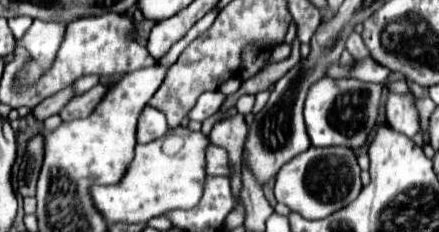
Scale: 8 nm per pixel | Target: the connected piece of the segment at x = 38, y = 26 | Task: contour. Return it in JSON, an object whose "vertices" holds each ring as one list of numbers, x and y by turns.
{"vertices":[[34,20,34,24,28,28,28,32,20,40,16,40,16,46,26,48,32,56,30,66,24,70,26,78,36,78,42,70,46,70,46,66,50,66,60,42,62,42,64,28,66,26,58,24,58,22]]}

